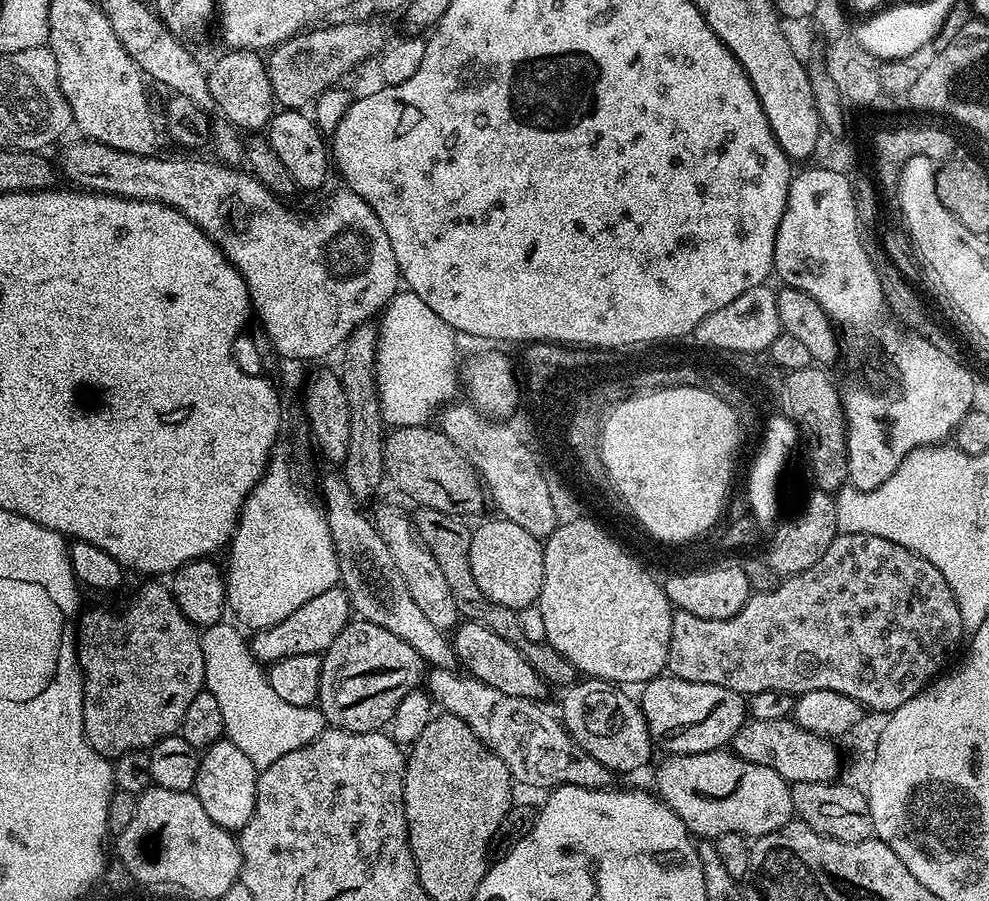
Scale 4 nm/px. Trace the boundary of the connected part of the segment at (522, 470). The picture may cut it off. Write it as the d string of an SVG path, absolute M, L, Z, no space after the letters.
M449 403L441 409L438 416L440 430L456 446L462 446L464 457L479 473L491 503L493 500L500 510L499 515L543 540L553 532L554 514L552 514L546 486L540 480L530 454L522 450L518 438L510 430L478 420L478 415L469 403L456 403Z

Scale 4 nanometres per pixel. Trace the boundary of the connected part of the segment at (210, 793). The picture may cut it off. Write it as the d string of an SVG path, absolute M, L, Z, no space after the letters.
M227 738L214 742L209 748L203 749L198 766L194 791L198 802L202 802L202 810L210 814L215 824L230 833L244 828L254 814L257 775L258 770L254 762L250 762L250 758L246 758L246 754L242 754L242 750L234 746L234 742Z

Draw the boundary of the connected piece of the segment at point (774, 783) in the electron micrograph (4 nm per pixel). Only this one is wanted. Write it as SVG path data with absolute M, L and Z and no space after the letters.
M731 750L703 752L689 756L667 757L668 761L656 772L656 788L659 799L668 805L696 838L715 838L722 834L738 834L745 838L759 838L793 823L792 784L770 770L770 766L758 766L738 758Z

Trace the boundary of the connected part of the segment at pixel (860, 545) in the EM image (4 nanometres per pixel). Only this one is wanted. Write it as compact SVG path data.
M841 532L830 542L830 550L810 566L810 570L802 570L802 574L781 579L775 588L769 592L753 592L748 597L746 606L738 610L725 620L715 620L714 618L698 618L698 614L690 614L679 610L673 611L670 622L670 646L668 647L667 671L671 675L682 678L686 682L702 682L710 686L726 686L726 690L734 690L745 697L758 694L762 690L782 690L799 694L810 690L834 690L838 694L846 694L854 698L865 709L881 714L887 714L898 710L910 698L924 691L931 685L932 681L941 675L944 663L948 660L948 655L956 648L956 643L960 640L960 635L965 635L965 628L962 622L962 615L959 614L959 604L955 600L946 578L926 560L916 552L911 552L906 546L896 545L886 538L875 537L874 534L866 533L844 533Z

